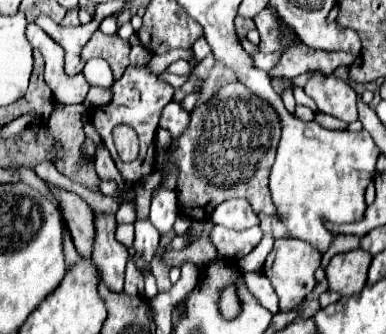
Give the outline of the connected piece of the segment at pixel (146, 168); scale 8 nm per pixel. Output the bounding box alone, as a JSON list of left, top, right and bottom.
[92,67,174,183]

